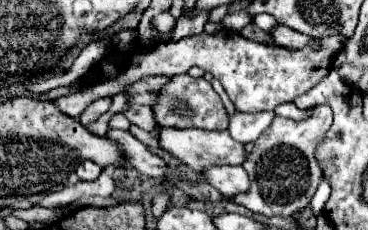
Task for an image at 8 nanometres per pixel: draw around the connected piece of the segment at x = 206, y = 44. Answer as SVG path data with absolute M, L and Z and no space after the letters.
M226 28L218 30L216 34L202 32L176 42L158 44L152 50L138 50L130 58L130 66L112 82L110 80L96 82L94 86L86 86L84 90L76 90L76 92L70 92L68 96L56 98L54 104L58 104L58 110L64 110L72 118L78 118L92 100L114 96L124 86L132 84L142 76L152 76L152 74L176 76L176 74L188 72L192 66L198 66L204 72L210 72L216 80L220 80L220 84L224 86L226 94L232 98L238 112L274 110L278 104L292 102L296 96L314 88L316 82L320 82L330 72L330 60L344 46L344 36L334 34L334 36L322 38L320 42L322 42L320 50L312 50L312 48L288 50L274 44L260 44L260 42L246 40L240 32L226 30Z

